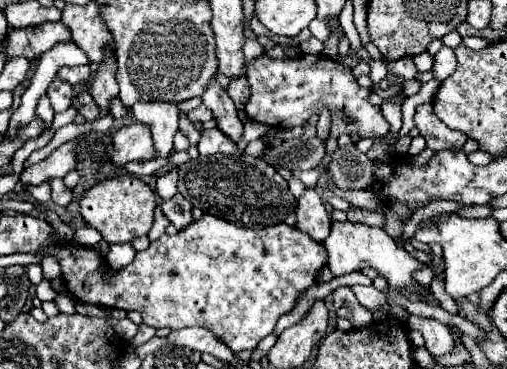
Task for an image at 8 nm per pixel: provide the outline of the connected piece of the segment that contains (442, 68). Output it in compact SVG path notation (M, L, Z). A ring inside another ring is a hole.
M442 46L442 48L434 55L435 62L433 63L432 71L434 73L434 78L439 82L445 80L454 71L449 72L449 47Z

